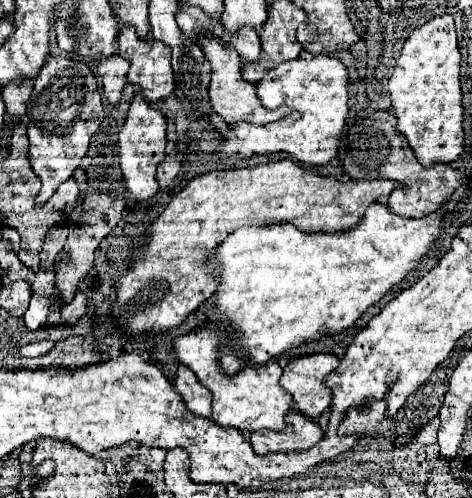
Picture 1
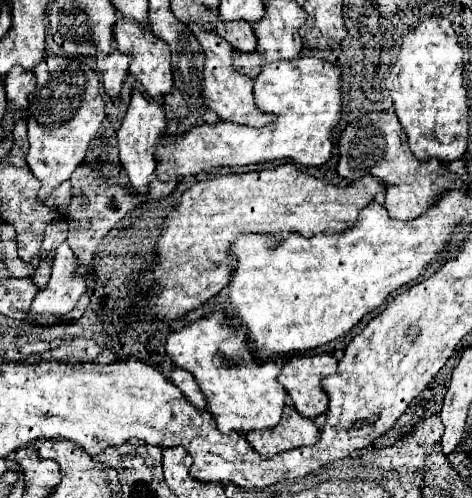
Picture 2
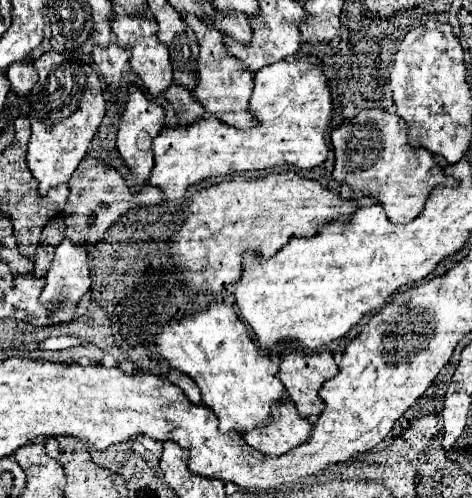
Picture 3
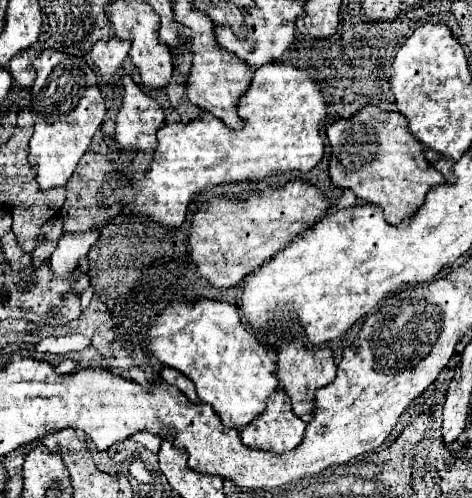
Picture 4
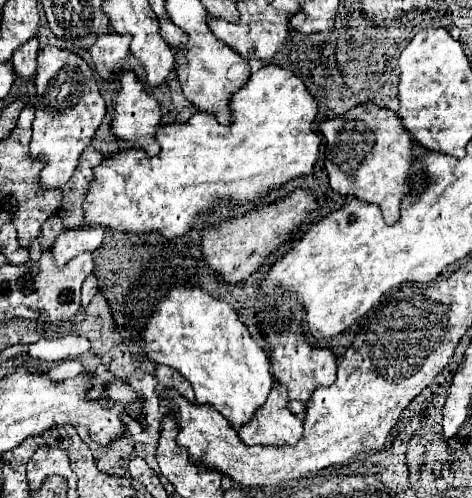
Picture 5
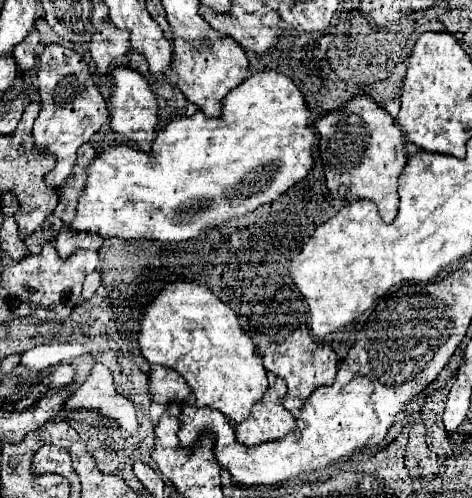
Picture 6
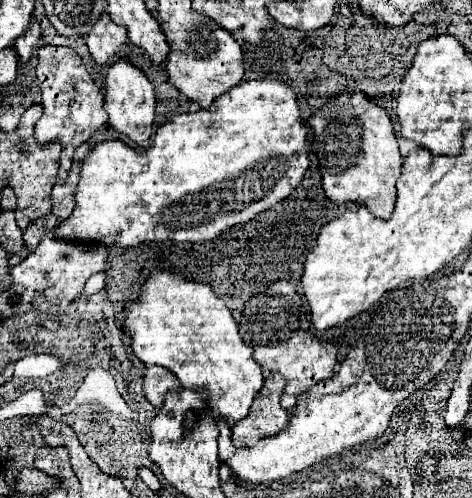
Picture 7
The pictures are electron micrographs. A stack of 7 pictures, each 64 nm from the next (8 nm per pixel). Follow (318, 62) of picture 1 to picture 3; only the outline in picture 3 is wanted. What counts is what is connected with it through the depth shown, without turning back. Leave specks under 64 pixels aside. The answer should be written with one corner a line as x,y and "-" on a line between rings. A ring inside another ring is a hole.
284,58
268,64
254,76
254,92
250,110
260,120
260,126
238,130
214,118
200,120
184,130
162,130
152,144
154,170
148,184
164,190
168,212
176,212
182,204
184,190
204,178
224,176
234,172
264,170
272,166
296,166
310,170
328,158
328,132
334,114
334,100
326,74
316,64

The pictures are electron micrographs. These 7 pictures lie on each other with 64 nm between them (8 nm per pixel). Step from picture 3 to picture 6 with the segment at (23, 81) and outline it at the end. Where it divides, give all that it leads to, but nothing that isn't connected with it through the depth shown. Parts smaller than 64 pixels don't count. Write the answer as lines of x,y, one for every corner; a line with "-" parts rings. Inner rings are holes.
32,30
30,36
26,36
26,40
22,40
22,42
14,48
12,56
14,56
16,64
18,64
18,70
28,72
28,70
34,68
38,46
40,46
40,42
38,42
38,30

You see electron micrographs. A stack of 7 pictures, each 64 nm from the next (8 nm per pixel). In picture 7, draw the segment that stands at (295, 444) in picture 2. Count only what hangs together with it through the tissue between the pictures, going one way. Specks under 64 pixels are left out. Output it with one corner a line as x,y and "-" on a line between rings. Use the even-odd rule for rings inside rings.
274,374
264,382
250,406
250,414
232,428
232,442
236,446
256,446
262,438
274,436
288,426
290,416
280,406
284,386
286,380
280,374

